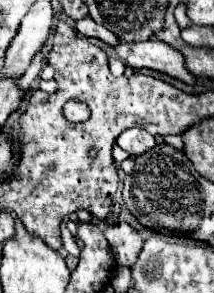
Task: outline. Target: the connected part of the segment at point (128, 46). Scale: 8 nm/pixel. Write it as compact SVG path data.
M150 38L144 42L118 42L114 52L136 70L150 68L180 78L186 84L194 84L194 76L184 68L184 58L180 50L160 42L158 38Z

